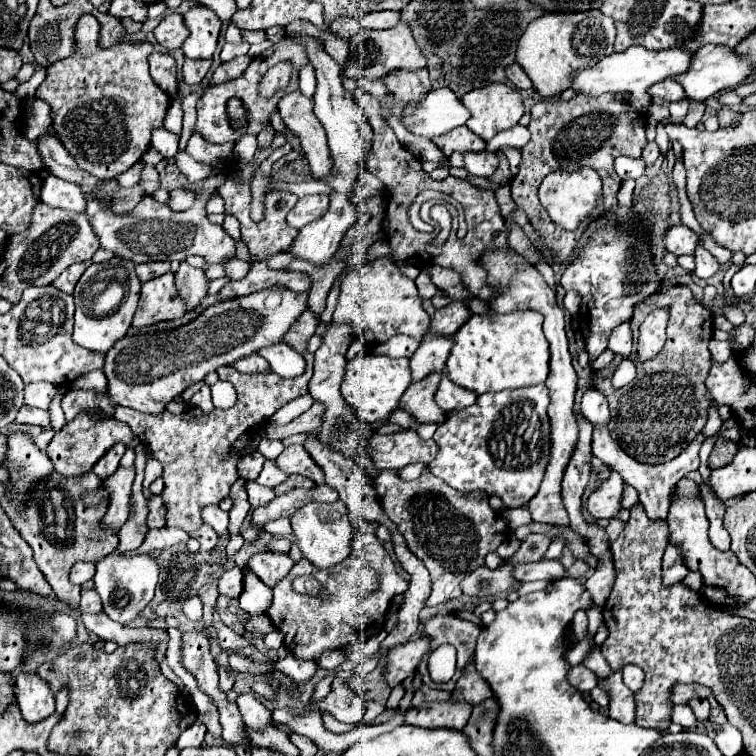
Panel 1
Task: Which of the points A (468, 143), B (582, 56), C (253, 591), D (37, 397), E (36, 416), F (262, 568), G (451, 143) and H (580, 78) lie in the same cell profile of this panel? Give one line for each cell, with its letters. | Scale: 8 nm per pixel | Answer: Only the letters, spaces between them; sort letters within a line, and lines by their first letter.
A G
B
C
D
E
F
H

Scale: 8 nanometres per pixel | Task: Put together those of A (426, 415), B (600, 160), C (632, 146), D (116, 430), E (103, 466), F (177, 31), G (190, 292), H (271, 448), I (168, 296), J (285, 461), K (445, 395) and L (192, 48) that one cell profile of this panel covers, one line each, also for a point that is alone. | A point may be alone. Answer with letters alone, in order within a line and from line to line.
A
B C
D
E
F
G
H
I
J
K
L

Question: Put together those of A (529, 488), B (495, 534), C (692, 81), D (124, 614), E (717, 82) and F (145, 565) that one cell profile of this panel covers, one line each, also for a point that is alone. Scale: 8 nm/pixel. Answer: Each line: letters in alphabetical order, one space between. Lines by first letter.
A
B
C E
D F

